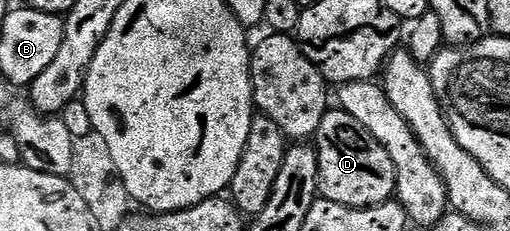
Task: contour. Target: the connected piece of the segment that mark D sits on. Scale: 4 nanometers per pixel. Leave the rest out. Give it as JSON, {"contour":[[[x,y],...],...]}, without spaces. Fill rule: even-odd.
{"contour":[[[328,108],[325,119],[321,119],[321,127],[315,132],[313,144],[319,160],[322,200],[341,203],[350,209],[372,209],[395,197],[395,168],[389,151],[344,109]]]}

